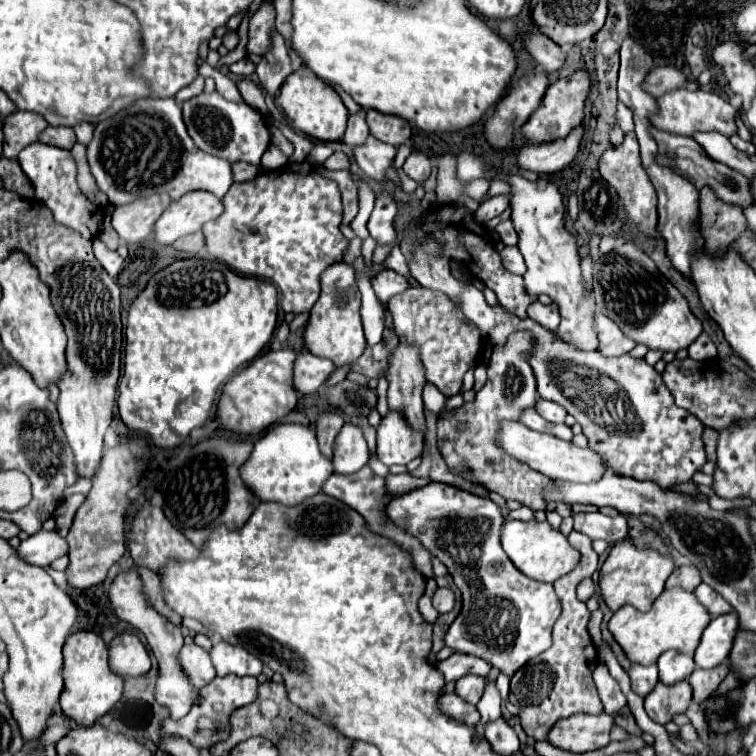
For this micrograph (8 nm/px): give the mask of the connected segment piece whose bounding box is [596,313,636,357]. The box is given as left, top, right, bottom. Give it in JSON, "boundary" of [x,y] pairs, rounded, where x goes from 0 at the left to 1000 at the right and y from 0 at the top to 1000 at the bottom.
{"boundary":[[[796,414],[788,417],[788,440],[794,446],[791,464],[796,470],[815,470],[817,472],[817,470],[831,467],[841,456],[833,446],[825,446],[820,433],[810,422],[799,419]]]}

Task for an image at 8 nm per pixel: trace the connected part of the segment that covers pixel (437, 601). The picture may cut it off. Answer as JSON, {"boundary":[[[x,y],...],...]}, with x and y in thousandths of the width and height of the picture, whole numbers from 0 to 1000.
{"boundary":[[[579,779],[571,795],[574,795],[574,803],[577,803],[582,811],[593,811],[593,808],[601,806],[603,787],[601,787],[598,779]]]}

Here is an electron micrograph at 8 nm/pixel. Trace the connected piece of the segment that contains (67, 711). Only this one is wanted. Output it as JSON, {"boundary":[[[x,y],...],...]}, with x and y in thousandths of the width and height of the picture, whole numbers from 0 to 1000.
{"boundary":[[[103,835],[90,840],[85,851],[85,911],[79,917],[79,935],[85,948],[98,951],[101,959],[124,959],[135,946],[140,946],[161,922],[164,898],[146,888],[143,882],[143,856],[132,840],[122,835]]]}

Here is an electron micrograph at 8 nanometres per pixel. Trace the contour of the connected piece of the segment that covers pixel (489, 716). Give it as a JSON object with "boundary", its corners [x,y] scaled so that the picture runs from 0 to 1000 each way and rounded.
{"boundary":[[[646,901],[646,903],[643,903],[640,919],[638,919],[635,930],[632,930],[632,940],[635,940],[638,951],[635,951],[635,956],[630,959],[630,967],[632,967],[635,975],[640,975],[640,959],[643,959],[646,954],[653,954],[653,951],[661,948],[661,917],[659,917],[653,901]]]}

